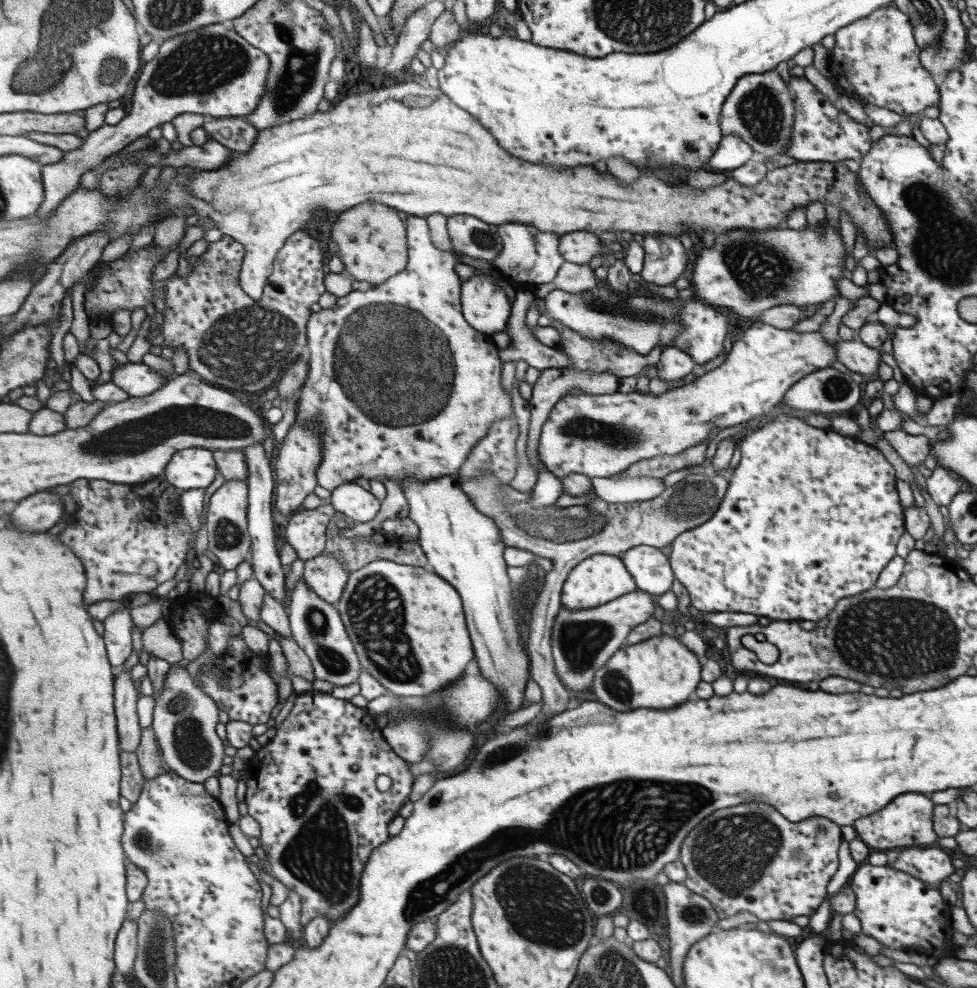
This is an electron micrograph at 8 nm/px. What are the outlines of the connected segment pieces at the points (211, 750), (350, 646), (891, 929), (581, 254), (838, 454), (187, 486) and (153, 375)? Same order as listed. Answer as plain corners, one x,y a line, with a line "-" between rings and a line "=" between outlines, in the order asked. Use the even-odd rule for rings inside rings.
177,663
171,665
163,690
156,698
152,727
158,736
162,759
173,772
194,783
205,782
219,772
219,768
223,766
223,758
225,758
225,742
217,734
219,710
218,702
208,692
205,692
205,689
195,684
195,678
191,677
186,667
177,666
=
300,578
293,591
288,617
291,634
313,661
317,679
327,680
337,687
349,686
358,680
364,666
337,605
323,600
304,578
=
859,864
847,886
855,895
852,913
861,923
860,933
879,941
881,948
904,950
937,959
955,957
951,937
950,905
924,882
895,868
=
581,230
562,234
560,251
561,256
565,256
565,262
588,265
594,256
606,254
608,249
600,243
598,234
=
777,415
744,439
739,439
740,460
727,477
727,489
713,516
703,524
679,534
669,545
668,561
675,579
688,592
691,606
702,612
741,612
755,616
766,616
772,621
812,620
827,616
837,600
855,596
874,587
881,569
895,556
896,543
904,532
904,511
895,488
894,470
881,453
869,444
854,437
842,436
829,428
811,427
803,418
=
188,448
176,452
167,467
165,478
181,492
207,488
213,484
217,469
214,451
206,448
=
127,362
112,372
112,381
124,388
131,397
146,397
169,382
164,373
143,363

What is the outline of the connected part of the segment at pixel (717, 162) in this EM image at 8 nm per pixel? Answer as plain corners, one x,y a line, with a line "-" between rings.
729,134
719,139
717,150
711,155
708,164
723,172
730,172
734,168
743,166
753,151
737,135

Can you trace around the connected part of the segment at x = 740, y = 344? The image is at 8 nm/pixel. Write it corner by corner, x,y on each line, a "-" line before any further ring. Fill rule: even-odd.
755,321
746,331
743,331
742,336
738,340
732,343
730,352
727,353
725,360
719,366
711,371
700,371
700,374
695,376
694,379
690,380
687,384
678,385
659,396
633,391
626,394
615,392
613,394
588,395
581,393
580,395
567,395
563,397
553,407
547,422
542,426
537,449
538,456
548,471
551,471
551,473
555,474
559,479
563,479
563,477
567,477
573,473
581,474
591,479
608,478
619,475
621,472
627,470
631,464
637,464
639,461
652,459
659,455
676,455
678,452
684,451
685,448
700,443
708,435
708,432
715,427
719,427
721,430
723,428
729,428
729,426
735,426
735,424
739,424
740,422
751,420
755,418
755,416
767,414
775,404
784,398
785,391
787,391
794,382
797,382
810,372
829,367
831,362
836,360
834,348
836,348
836,346
833,343
827,343
819,331
796,332
792,329
783,330
775,328
774,326
769,326
767,323

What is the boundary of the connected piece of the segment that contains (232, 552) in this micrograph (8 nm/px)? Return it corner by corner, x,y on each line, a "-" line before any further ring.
233,480
223,483
210,497
206,521
208,549
225,570
236,570
252,554
253,538
249,532
248,482

